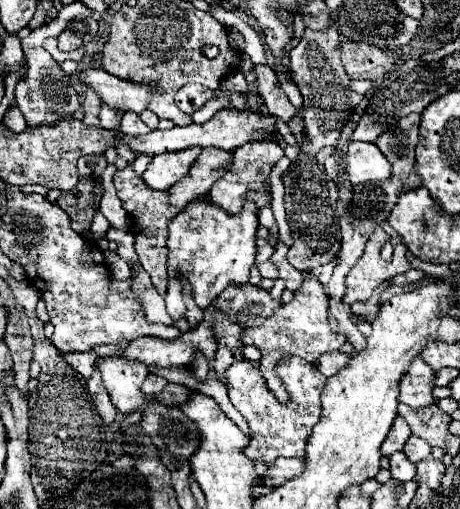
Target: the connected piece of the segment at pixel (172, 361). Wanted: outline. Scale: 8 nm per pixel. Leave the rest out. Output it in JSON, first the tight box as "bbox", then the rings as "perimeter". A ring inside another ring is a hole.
{"bbox":[124,309,216,369],"perimeter":[[[206,309],[204,311],[204,321],[192,329],[192,331],[186,331],[186,333],[180,333],[180,337],[168,341],[168,339],[162,339],[162,337],[138,337],[136,341],[132,341],[128,345],[128,349],[124,351],[124,357],[128,357],[130,361],[140,361],[144,363],[148,369],[154,367],[154,369],[168,369],[168,367],[182,367],[182,365],[188,365],[192,361],[192,355],[194,355],[194,349],[200,349],[208,361],[214,359],[214,351],[216,351],[216,339],[214,339],[214,331],[212,331],[212,321],[214,321],[214,315],[212,315],[212,309]]]}

